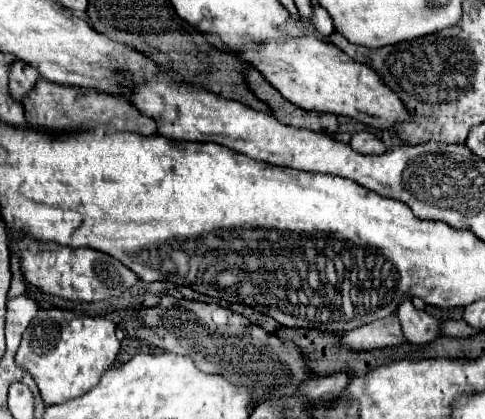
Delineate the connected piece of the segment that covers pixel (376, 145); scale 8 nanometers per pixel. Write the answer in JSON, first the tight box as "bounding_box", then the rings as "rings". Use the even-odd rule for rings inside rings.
{"bounding_box":[350,131,386,155],"rings":[[[368,131],[354,133],[352,139],[350,139],[350,147],[352,147],[354,151],[362,153],[362,155],[374,155],[374,153],[378,155],[378,153],[384,153],[384,151],[386,151],[384,143],[382,143],[376,135],[372,135],[372,133],[368,133]]]}

